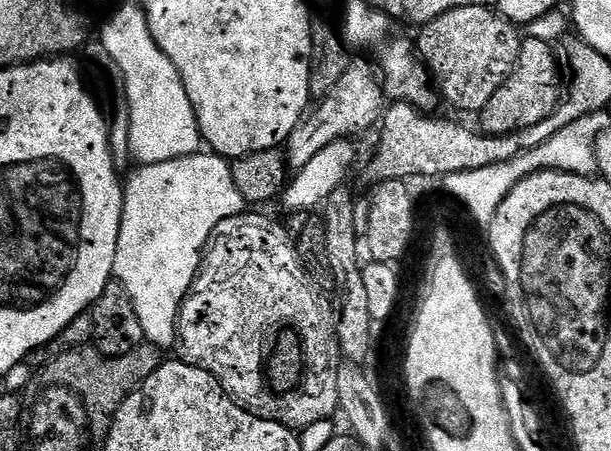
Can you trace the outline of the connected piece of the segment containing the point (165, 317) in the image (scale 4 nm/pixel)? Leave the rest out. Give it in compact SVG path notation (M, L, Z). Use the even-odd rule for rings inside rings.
M214 152L139 166L128 178L126 175L114 277L129 292L150 345L176 345L179 309L194 287L207 241L221 220L244 210L228 159Z

